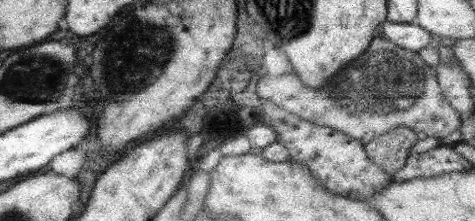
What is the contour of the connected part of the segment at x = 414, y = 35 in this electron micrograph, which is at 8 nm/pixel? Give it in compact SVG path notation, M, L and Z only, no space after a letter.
M386 20L381 27L382 36L409 51L418 53L425 46L433 43L432 34L416 22L390 22Z

